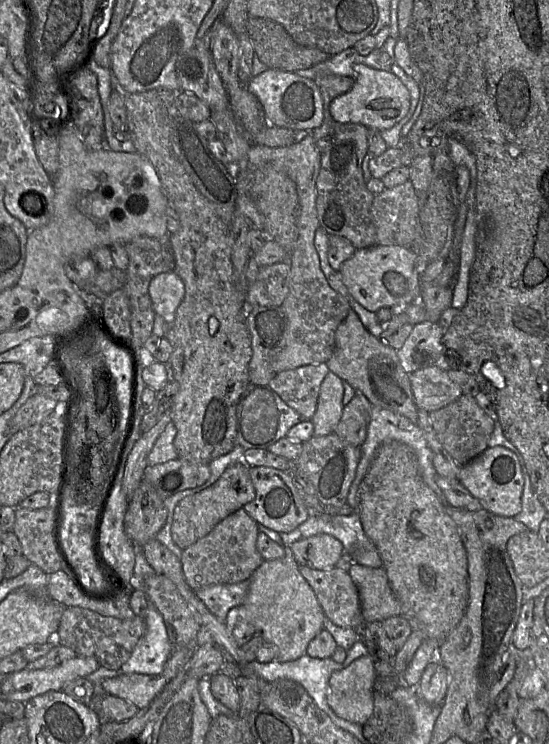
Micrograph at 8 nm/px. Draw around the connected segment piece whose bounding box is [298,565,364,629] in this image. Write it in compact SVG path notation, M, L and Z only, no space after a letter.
M302 565L298 570L332 623L356 629L364 622L357 588L346 571L337 567L317 570Z

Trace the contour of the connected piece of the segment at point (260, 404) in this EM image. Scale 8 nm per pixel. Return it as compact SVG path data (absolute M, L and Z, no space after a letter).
M249 383L236 405L236 443L244 450L267 449L302 420L300 414L289 407L269 385Z

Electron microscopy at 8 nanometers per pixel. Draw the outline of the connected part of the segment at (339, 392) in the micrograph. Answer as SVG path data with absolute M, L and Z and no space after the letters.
M333 372L324 377L311 421L313 436L326 436L334 433L341 418L343 404L343 381Z

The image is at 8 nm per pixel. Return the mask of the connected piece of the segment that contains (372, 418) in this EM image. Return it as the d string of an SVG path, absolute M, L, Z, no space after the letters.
M371 405L366 439L363 442L363 444L359 447L360 460L356 468L355 477L352 480L351 485L349 487L346 499L347 504L352 508L355 508L356 511L357 511L357 493L359 485L362 479L364 478L377 450L380 448L382 444L390 441L401 442L409 446L413 450L416 456L418 473L420 477L427 486L429 486L435 492L438 492L438 489L436 487L436 479L438 475L433 467L432 451L427 445L423 431L419 428L417 424L411 422L409 419L399 414L396 414L390 410L386 410Z

